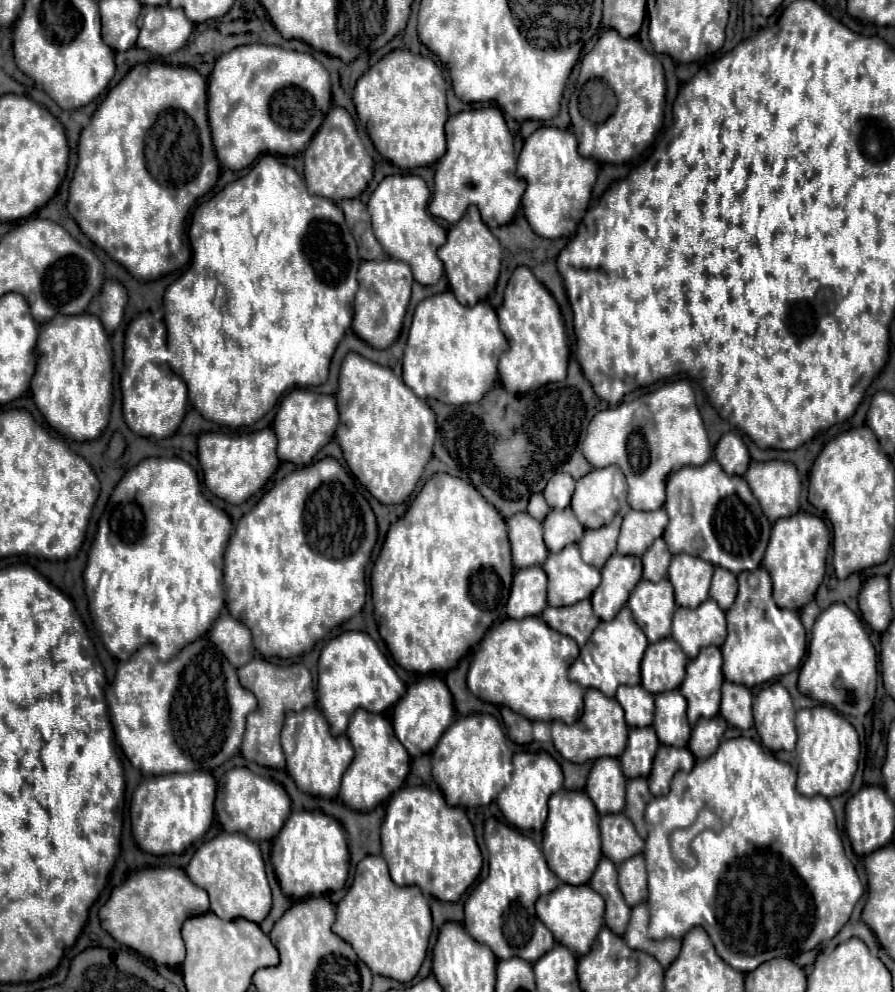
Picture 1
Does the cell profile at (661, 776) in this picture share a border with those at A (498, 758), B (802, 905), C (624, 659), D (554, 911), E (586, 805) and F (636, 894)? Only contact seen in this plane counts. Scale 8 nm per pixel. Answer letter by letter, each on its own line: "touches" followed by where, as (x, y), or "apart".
A: apart
B: touches (673, 777)
C: apart
D: apart
E: apart
F: apart

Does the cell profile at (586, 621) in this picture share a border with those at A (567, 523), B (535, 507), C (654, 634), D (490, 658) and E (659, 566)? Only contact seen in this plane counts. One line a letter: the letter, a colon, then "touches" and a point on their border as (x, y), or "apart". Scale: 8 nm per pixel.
A: apart
B: apart
C: apart
D: touches (559, 631)
E: apart

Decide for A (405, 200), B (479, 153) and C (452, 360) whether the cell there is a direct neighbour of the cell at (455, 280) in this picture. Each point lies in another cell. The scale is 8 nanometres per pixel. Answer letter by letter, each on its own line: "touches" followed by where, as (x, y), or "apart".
A: touches (439, 247)
B: touches (480, 215)
C: touches (461, 303)

